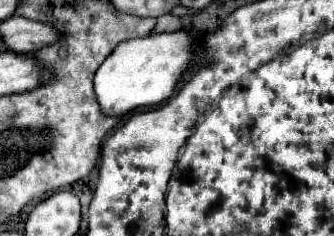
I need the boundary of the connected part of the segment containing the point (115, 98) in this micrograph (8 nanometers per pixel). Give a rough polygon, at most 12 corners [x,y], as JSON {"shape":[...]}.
{"shape":[[190,33],[122,41],[96,71],[102,113],[174,93]]}

